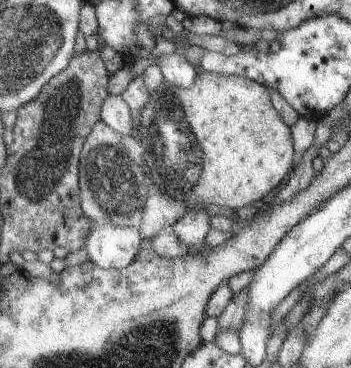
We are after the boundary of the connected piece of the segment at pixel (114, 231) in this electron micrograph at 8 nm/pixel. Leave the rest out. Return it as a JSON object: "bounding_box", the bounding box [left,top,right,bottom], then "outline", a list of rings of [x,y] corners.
{"bounding_box":[84,221,140,269],"outline":[[[92,221],[92,227],[84,239],[84,248],[89,261],[98,267],[120,269],[132,263],[140,251],[140,241],[139,229]]]}

